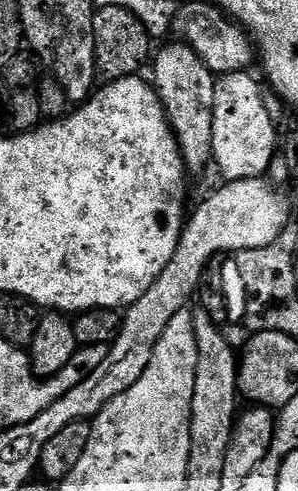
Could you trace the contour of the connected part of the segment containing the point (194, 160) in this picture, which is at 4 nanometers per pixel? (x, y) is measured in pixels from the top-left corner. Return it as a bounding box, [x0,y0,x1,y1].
[154,42,217,171]

